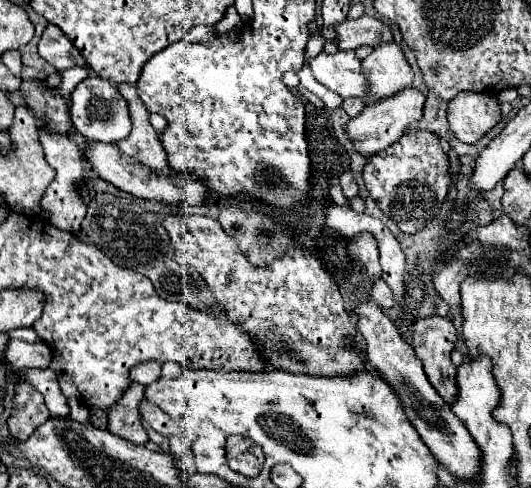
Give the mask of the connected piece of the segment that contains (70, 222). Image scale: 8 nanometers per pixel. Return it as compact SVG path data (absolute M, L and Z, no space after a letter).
M35 117L35 121L37 121L37 129L39 129L39 143L45 149L45 159L57 171L53 183L47 187L47 191L41 199L41 205L51 213L49 221L55 223L55 227L59 227L63 231L79 231L81 221L85 217L85 205L79 199L79 187L83 185L83 173L89 171L89 167L87 167L87 163L83 163L77 143L73 143L71 139L59 135L55 131L45 131L43 119Z

